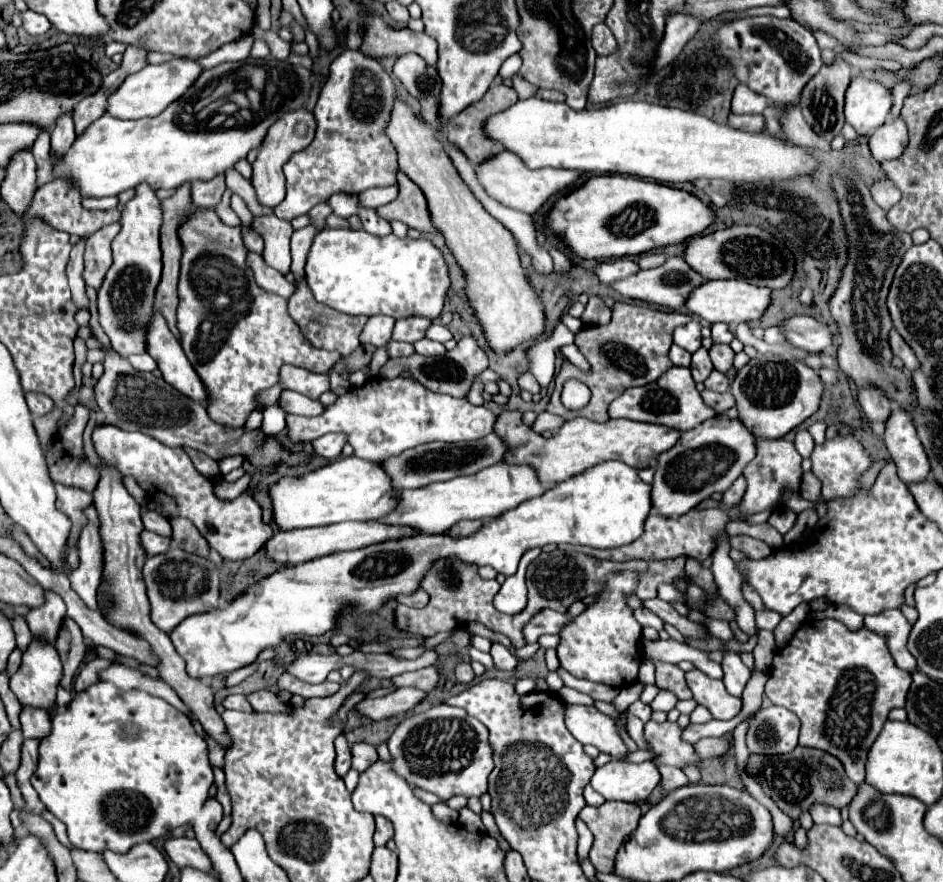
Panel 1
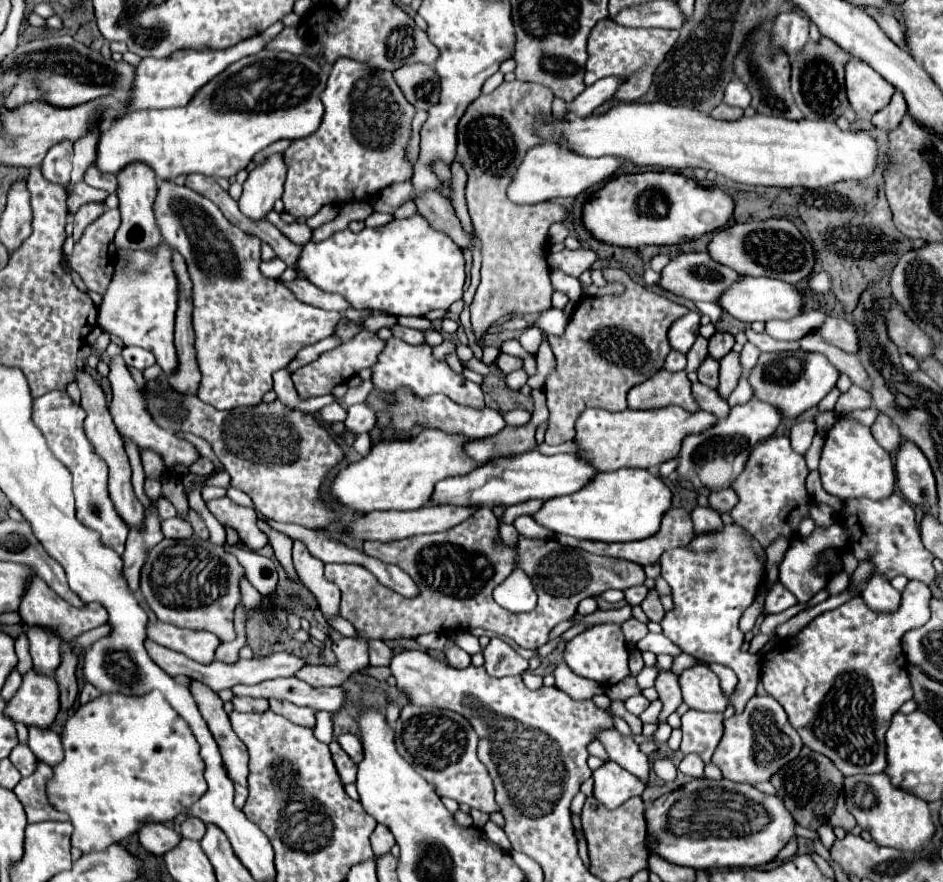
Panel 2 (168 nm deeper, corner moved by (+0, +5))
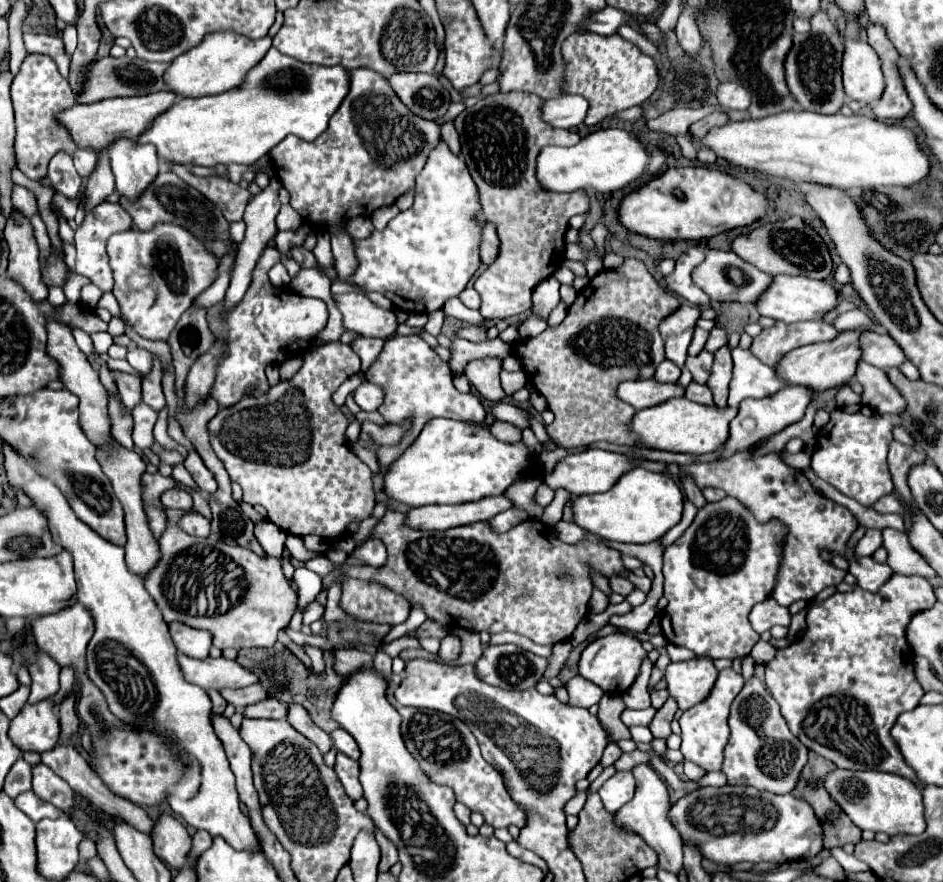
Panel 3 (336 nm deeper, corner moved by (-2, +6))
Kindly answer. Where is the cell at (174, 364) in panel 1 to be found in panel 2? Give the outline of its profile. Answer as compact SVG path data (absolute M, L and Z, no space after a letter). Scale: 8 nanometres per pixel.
M157 245L147 251L117 249L113 279L99 305L99 327L117 335L125 345L137 345L151 351L157 365L169 375L175 371L177 353L173 345L173 323L179 299L179 283L173 271L173 249Z

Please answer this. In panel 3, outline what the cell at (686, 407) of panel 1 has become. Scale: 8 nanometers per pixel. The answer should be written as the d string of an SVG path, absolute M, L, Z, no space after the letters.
M655 378L649 380L633 380L633 382L623 382L619 386L619 398L629 402L635 410L651 408L657 404L667 402L669 398L683 396L685 388L679 382L673 384L661 384Z

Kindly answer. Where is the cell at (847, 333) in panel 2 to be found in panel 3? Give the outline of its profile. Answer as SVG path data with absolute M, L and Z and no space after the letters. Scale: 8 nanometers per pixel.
M863 332L859 336L859 348L863 360L881 370L889 366L901 366L901 362L905 360L905 354L899 348L899 344L887 334Z

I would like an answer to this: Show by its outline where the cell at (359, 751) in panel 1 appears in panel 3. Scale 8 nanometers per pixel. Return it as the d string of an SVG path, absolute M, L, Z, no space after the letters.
M343 728L333 730L333 732L331 732L331 738L333 738L333 744L335 744L335 748L337 748L339 752L347 754L347 756L353 758L353 760L359 760L359 746L357 746L357 742L353 740L353 736L349 736Z

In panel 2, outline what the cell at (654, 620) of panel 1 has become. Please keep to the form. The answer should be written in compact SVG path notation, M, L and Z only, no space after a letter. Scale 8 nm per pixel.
M625 605L621 609L609 609L609 611L601 611L597 609L593 615L589 617L581 617L581 615L575 615L573 621L575 623L591 623L591 625L599 625L599 623L623 623L631 617L631 607Z

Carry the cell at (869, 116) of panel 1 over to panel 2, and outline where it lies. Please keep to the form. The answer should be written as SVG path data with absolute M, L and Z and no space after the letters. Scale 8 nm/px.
M851 57L845 67L845 87L847 99L861 119L871 119L871 115L883 109L895 93L891 83L857 57Z

